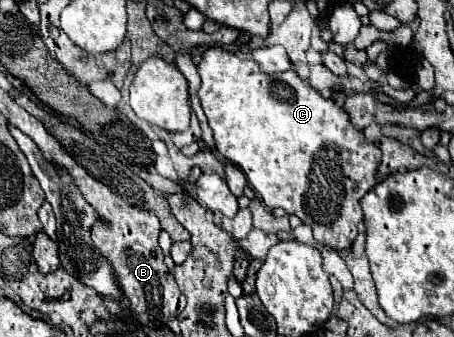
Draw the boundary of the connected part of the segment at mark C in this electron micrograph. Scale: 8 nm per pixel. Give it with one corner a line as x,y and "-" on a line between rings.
208,48
204,54
202,54
202,60
198,64
198,74
202,78
202,86
198,90
198,98
202,102
202,110
208,118
208,124
214,132
214,142
216,142
216,148
218,152
228,158
232,164
236,164
244,174
246,178
250,180
250,186
256,190
256,194
262,198
262,202
268,206
268,208
284,208
288,214
296,214
304,224
310,224
312,230
314,230
314,238
318,240
318,244
322,246
330,246
332,250
346,250
354,244
356,236
358,236
358,228
356,228
356,222
362,220
362,208
360,208
360,200
364,198
364,194
370,192
370,188
376,184
376,168
380,164
380,148
366,142
364,134
356,128
352,128
350,120
348,120
348,114
338,108
332,100
326,100
322,98
310,84
302,82
298,78
298,74
294,70
286,70
286,72
276,72
276,74
266,74
260,70
260,64
256,60
244,60
228,50
222,50
222,48

